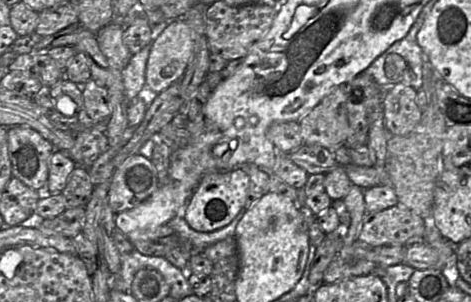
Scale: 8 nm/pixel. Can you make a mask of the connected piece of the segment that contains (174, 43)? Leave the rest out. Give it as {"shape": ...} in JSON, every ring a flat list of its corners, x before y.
{"shape":[[183,18,168,22,156,34,146,66,146,87,155,94,166,90,185,73,193,55,194,42]]}

